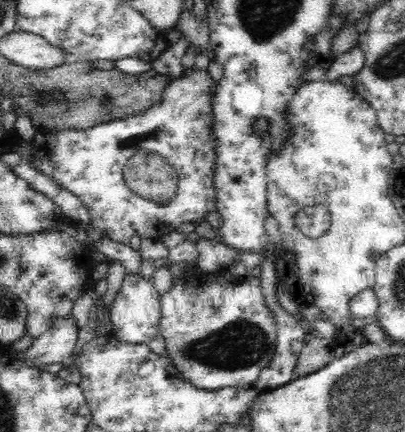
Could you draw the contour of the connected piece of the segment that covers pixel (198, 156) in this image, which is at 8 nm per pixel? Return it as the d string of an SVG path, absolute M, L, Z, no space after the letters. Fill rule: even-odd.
M183 69L182 76L173 78L165 87L161 102L147 110L86 130L35 132L31 156L26 162L78 196L87 207L91 226L103 237L125 244L130 242L133 234L138 234L142 240L160 240L168 232L177 231L183 222L194 223L216 210L217 188L213 184L214 83L217 82L207 69ZM141 150L156 152L174 166L178 174L178 190L169 201L156 203L143 199L126 185L125 163L138 156Z

